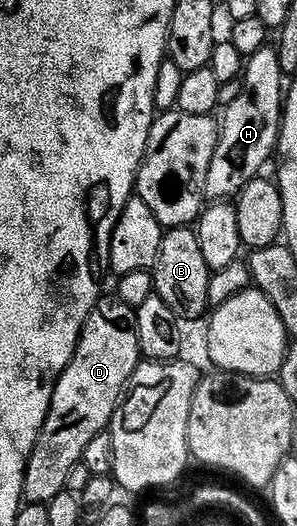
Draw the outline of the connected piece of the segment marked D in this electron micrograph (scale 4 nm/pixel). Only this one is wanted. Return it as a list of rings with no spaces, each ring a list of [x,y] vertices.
[[[100,295],[81,326],[75,349],[65,366],[65,370],[61,370],[61,374],[53,386],[53,394],[49,402],[49,410],[45,414],[45,422],[37,434],[35,445],[27,459],[23,475],[23,500],[26,503],[46,504],[53,498],[53,494],[66,489],[69,470],[73,470],[73,466],[82,461],[85,445],[98,432],[104,431],[110,425],[111,416],[121,403],[127,381],[130,380],[133,370],[140,362],[139,339],[135,329],[135,309],[130,308],[125,302],[121,302],[121,298],[117,295]]]

